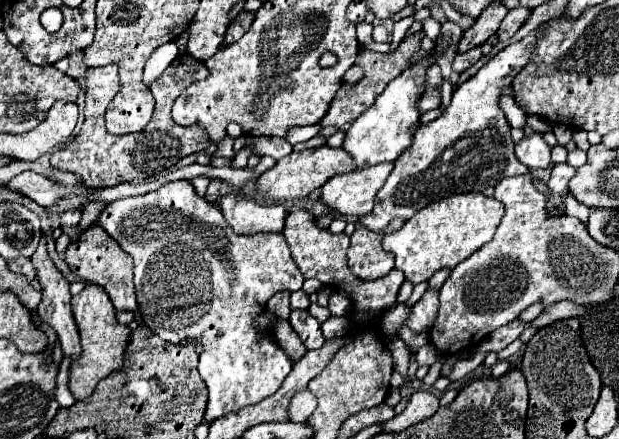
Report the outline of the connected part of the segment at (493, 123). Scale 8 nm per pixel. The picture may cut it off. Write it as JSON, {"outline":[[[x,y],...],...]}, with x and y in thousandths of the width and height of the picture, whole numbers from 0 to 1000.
{"outline":[[[884,57],[864,66],[848,89],[826,98],[796,134],[790,134],[790,144],[771,162],[771,171],[764,171],[732,212],[729,239],[709,271],[693,285],[680,285],[670,298],[664,335],[654,339],[648,358],[641,358],[635,394],[609,440],[603,485],[586,490],[580,499],[583,513],[599,526],[619,526],[632,499],[661,499],[677,476],[716,449],[758,435],[784,435],[787,426],[803,421],[816,403],[855,394],[855,385],[832,358],[826,285],[819,280],[819,267],[806,244],[806,221],[813,203],[829,189],[832,171],[848,153],[848,144],[858,139],[864,121],[868,80],[880,62]]]}

